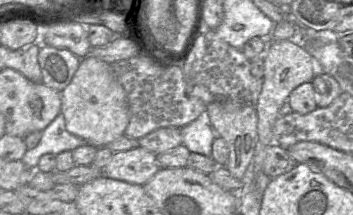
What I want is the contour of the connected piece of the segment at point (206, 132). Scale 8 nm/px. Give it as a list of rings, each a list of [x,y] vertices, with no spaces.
[[[206,111],[180,130],[182,145],[184,145],[190,153],[198,153],[212,157],[212,143],[216,138],[216,132],[210,123]]]

